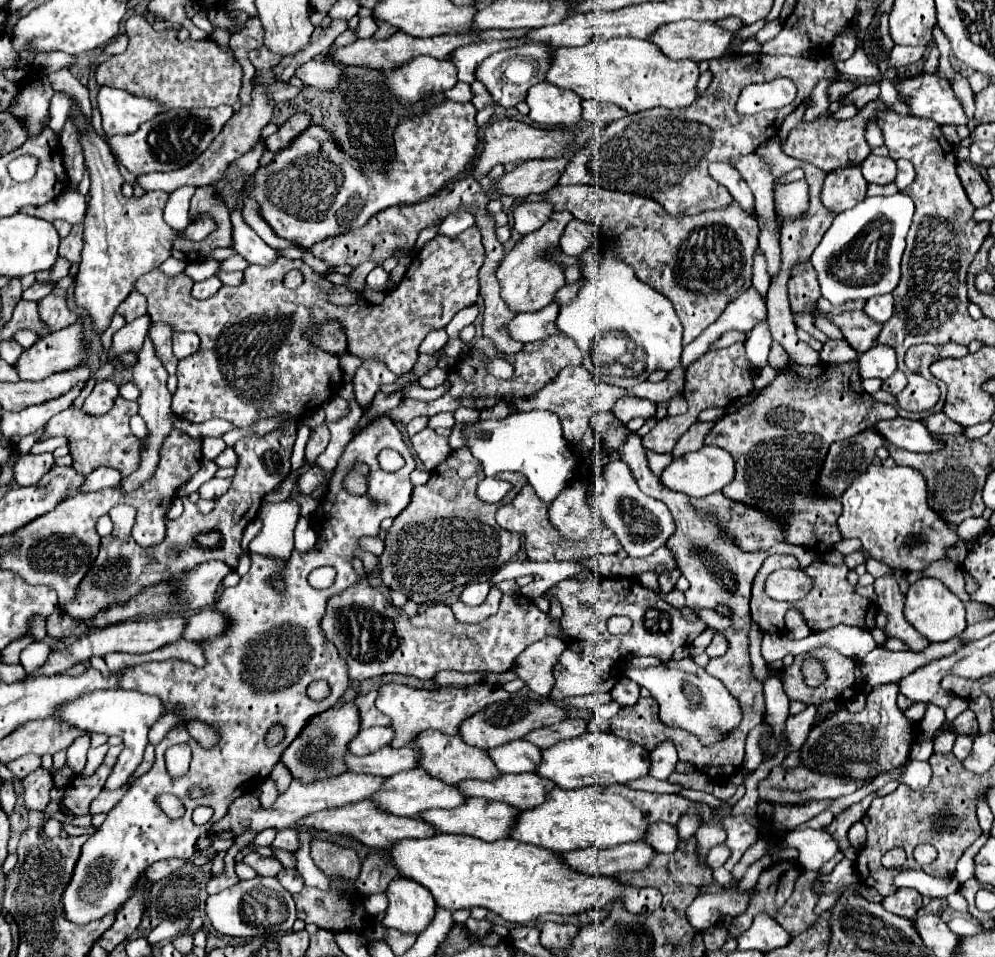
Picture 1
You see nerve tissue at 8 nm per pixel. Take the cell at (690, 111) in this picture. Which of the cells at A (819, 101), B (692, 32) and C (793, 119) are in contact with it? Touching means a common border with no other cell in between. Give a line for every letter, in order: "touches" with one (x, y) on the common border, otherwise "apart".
A: touches (817, 83)
B: touches (718, 57)
C: touches (788, 114)

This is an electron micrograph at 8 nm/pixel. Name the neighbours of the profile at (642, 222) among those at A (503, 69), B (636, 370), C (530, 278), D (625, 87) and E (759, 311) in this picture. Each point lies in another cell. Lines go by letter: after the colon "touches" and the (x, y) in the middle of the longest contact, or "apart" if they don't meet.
A: apart
B: touches (653, 289)
C: touches (564, 211)
D: apart
E: touches (719, 316)

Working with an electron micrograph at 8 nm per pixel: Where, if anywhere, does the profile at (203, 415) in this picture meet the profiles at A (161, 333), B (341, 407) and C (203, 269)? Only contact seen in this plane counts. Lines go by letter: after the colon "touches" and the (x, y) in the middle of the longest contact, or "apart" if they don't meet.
A: touches (165, 322)
B: touches (328, 399)
C: touches (190, 277)

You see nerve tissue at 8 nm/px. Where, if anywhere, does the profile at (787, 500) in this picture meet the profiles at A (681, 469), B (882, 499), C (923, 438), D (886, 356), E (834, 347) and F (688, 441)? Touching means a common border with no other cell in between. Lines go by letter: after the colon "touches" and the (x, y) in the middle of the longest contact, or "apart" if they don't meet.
A: touches (727, 451)
B: touches (838, 517)
C: touches (884, 419)
D: touches (858, 369)
E: touches (837, 363)
F: touches (707, 433)

